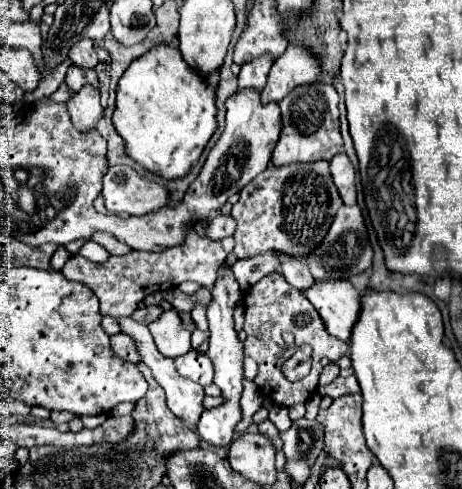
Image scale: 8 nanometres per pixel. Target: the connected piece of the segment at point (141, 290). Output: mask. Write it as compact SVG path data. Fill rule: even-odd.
M189 230L189 234L185 236L185 244L167 248L163 252L131 250L125 256L109 256L103 264L95 264L83 256L71 256L61 268L61 272L65 278L83 282L97 292L103 316L123 318L123 316L131 316L133 310L139 306L139 302L147 294L153 294L157 288L169 290L187 280L211 288L217 278L217 268L219 264L223 264L225 258L227 254L221 242L213 242L209 238L199 236L195 230Z

